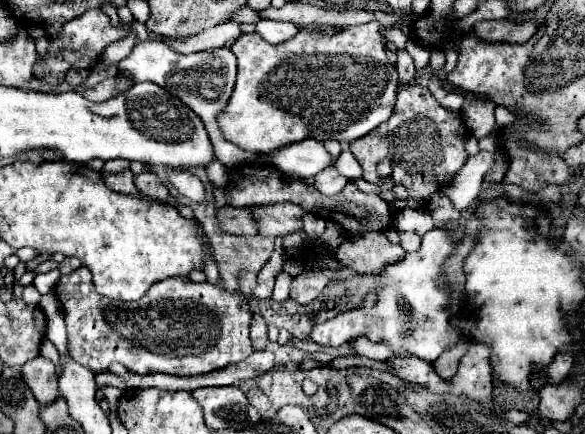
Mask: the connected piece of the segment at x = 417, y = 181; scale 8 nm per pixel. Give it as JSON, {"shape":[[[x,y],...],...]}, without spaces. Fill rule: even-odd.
{"shape":[[[406,84],[398,92],[398,102],[392,110],[388,122],[380,124],[372,134],[358,138],[350,144],[350,152],[360,162],[364,174],[362,178],[380,186],[380,198],[386,202],[394,202],[392,184],[402,184],[410,192],[410,200],[418,202],[402,202],[404,206],[420,206],[428,202],[434,192],[444,190],[442,184],[454,180],[460,168],[466,164],[466,150],[464,142],[468,138],[468,128],[458,112],[450,112],[430,94],[428,88],[418,84]],[[380,160],[392,160],[392,174],[390,178],[380,178],[376,166]]]}

